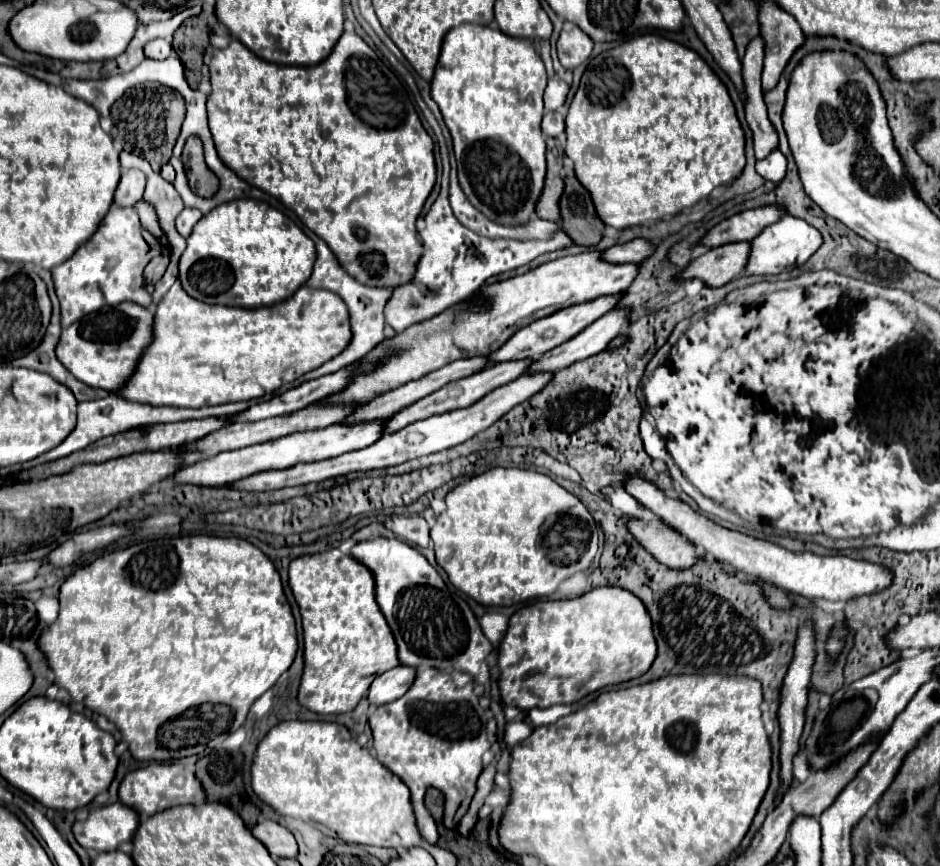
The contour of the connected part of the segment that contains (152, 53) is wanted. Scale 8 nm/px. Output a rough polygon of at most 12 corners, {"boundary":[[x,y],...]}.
{"boundary":[[166,38],[152,40],[144,46],[148,58],[168,58],[172,42]]}

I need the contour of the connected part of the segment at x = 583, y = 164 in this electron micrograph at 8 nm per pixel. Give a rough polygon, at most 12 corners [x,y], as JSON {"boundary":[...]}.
{"boundary":[[648,32],[590,60],[566,156],[614,230],[744,168],[692,48]]}

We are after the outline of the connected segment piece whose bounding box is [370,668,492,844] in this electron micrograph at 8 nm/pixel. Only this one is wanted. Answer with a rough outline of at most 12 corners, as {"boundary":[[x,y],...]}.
{"boundary":[[420,668],[370,714],[376,758],[456,830],[492,746],[474,686]]}

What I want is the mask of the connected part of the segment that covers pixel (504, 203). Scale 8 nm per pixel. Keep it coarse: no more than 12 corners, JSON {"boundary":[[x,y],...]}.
{"boundary":[[460,24],[430,88],[468,202],[536,216],[546,70]]}

